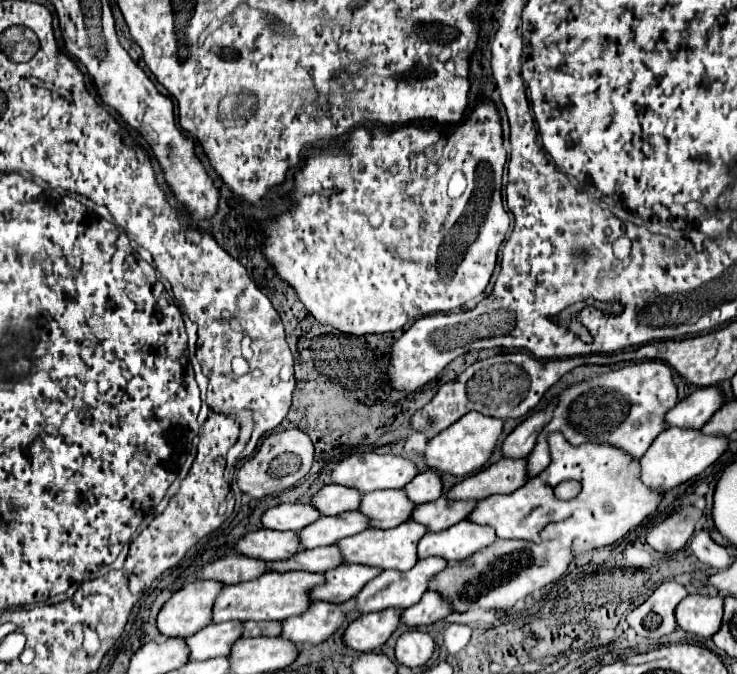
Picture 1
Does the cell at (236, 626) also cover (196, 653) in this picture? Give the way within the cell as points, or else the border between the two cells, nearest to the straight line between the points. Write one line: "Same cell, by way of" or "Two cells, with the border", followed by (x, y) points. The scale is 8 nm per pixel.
Same cell, by way of (206, 647)

